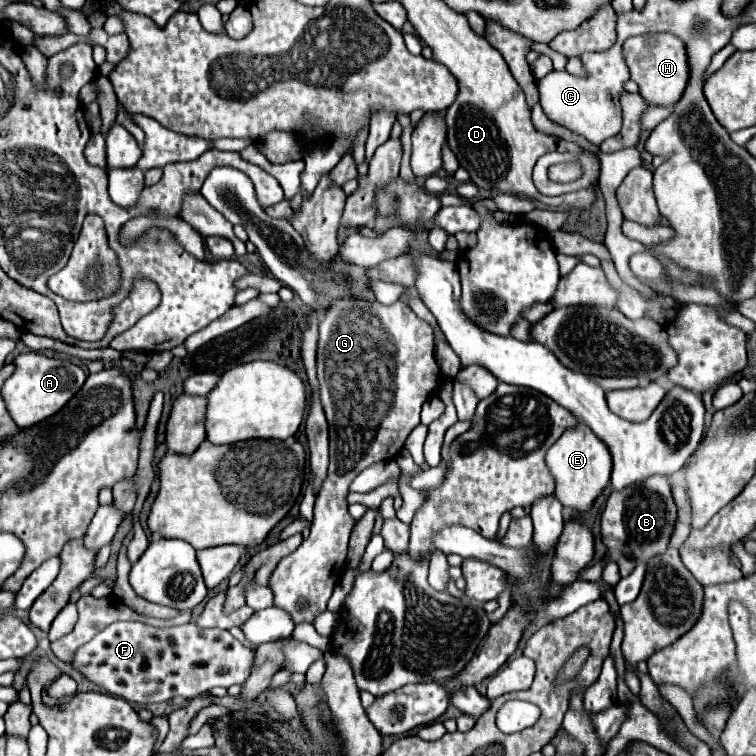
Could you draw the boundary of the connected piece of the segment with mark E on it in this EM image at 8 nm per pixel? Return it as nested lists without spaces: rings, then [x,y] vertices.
[[[576,420],[576,426],[568,428],[556,444],[550,446],[546,454],[546,464],[556,480],[554,496],[562,502],[562,506],[574,508],[576,512],[586,512],[596,496],[606,488],[610,482],[612,472],[612,456],[606,444],[590,432],[590,426],[582,420]]]

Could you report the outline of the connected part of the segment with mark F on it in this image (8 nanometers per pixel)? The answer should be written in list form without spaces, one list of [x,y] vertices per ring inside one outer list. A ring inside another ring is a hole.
[[[114,622],[102,632],[98,632],[98,636],[94,636],[88,644],[84,644],[76,652],[72,666],[78,668],[78,672],[86,680],[102,686],[106,692],[114,696],[120,696],[136,704],[152,704],[152,702],[166,702],[174,696],[190,700],[202,692],[208,692],[214,686],[228,688],[232,684],[242,684],[250,674],[252,658],[254,652],[242,646],[228,630],[220,628],[204,630],[198,628],[194,622],[170,628],[156,628],[142,622]]]

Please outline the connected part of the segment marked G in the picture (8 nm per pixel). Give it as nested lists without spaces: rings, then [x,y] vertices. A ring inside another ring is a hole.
[[[338,300],[332,304],[332,308],[326,312],[324,320],[320,322],[320,336],[318,336],[318,382],[320,382],[320,402],[324,406],[324,412],[326,412],[326,418],[328,418],[328,424],[330,424],[330,468],[328,468],[328,478],[324,480],[322,484],[322,490],[320,494],[316,496],[316,506],[314,506],[314,520],[312,520],[312,528],[310,528],[310,536],[300,544],[300,548],[296,552],[292,552],[290,556],[282,558],[278,568],[272,572],[272,578],[270,578],[270,588],[274,592],[274,606],[278,608],[284,608],[286,612],[292,614],[294,622],[312,622],[314,616],[318,616],[320,612],[326,610],[326,604],[334,592],[334,586],[338,584],[340,576],[344,574],[344,564],[346,564],[346,550],[348,550],[348,538],[352,534],[352,528],[356,526],[356,520],[350,516],[348,512],[348,500],[346,496],[350,494],[350,484],[352,480],[362,472],[366,470],[368,466],[372,464],[378,464],[378,462],[388,462],[388,460],[394,460],[396,456],[400,456],[402,448],[404,448],[404,442],[408,438],[408,434],[420,424],[420,410],[422,410],[422,404],[438,392],[440,388],[440,382],[442,382],[442,370],[436,362],[436,356],[434,356],[434,334],[432,334],[432,326],[418,318],[410,306],[402,304],[402,302],[394,302],[390,306],[384,306],[380,302],[366,302],[366,300]],[[300,600],[308,600],[308,606],[306,608],[300,608],[298,602]]]

